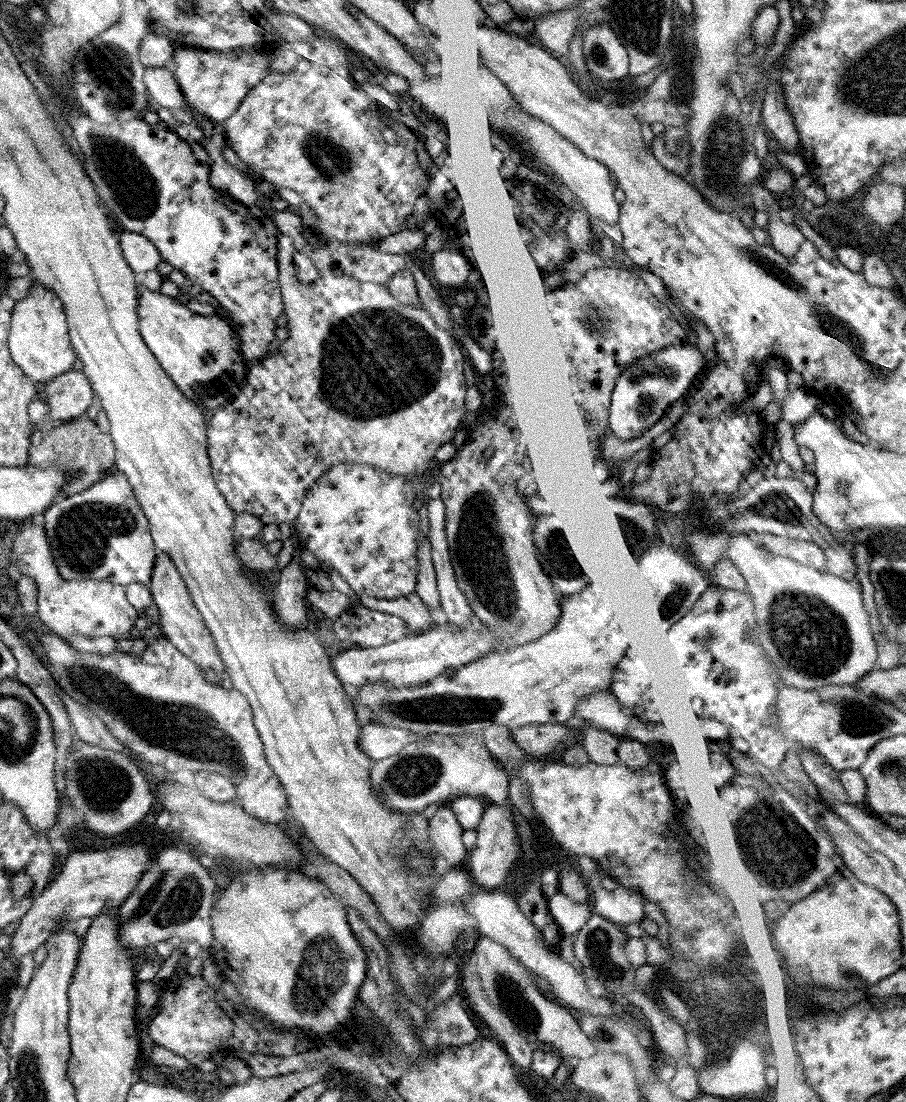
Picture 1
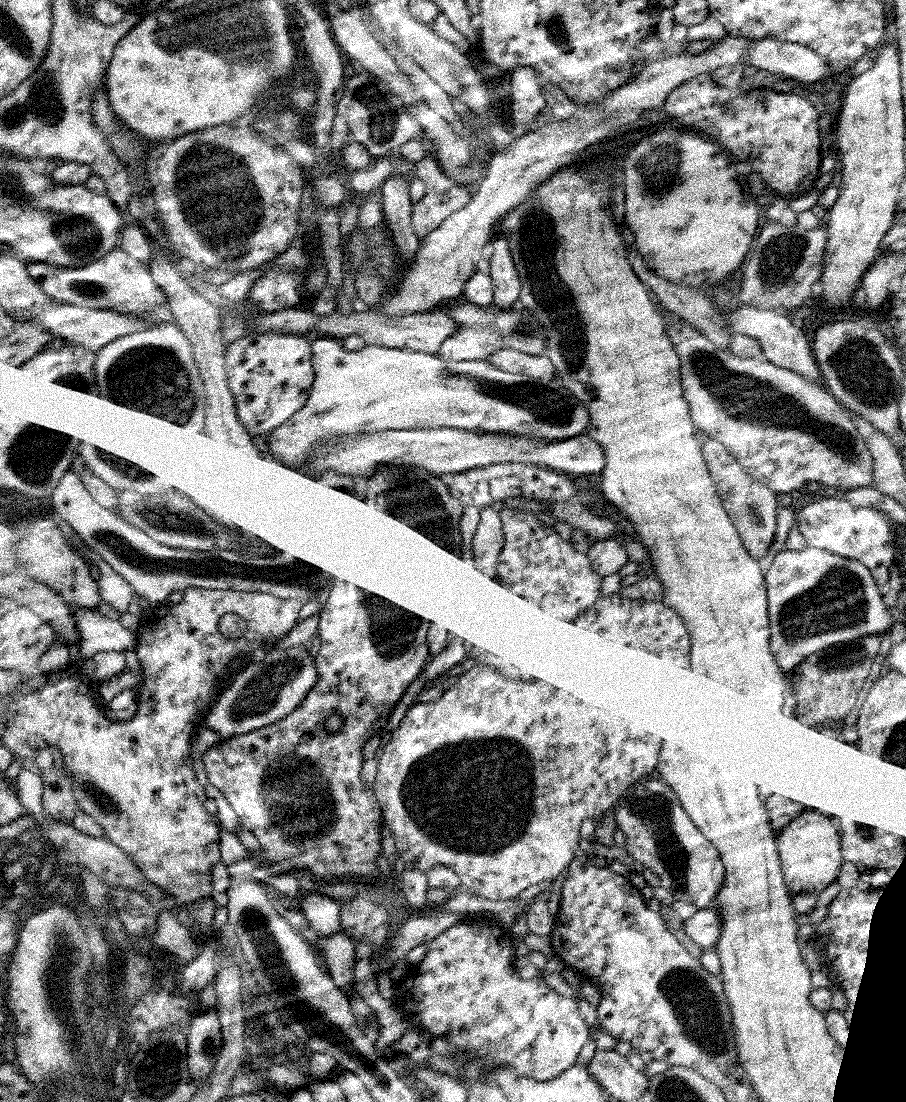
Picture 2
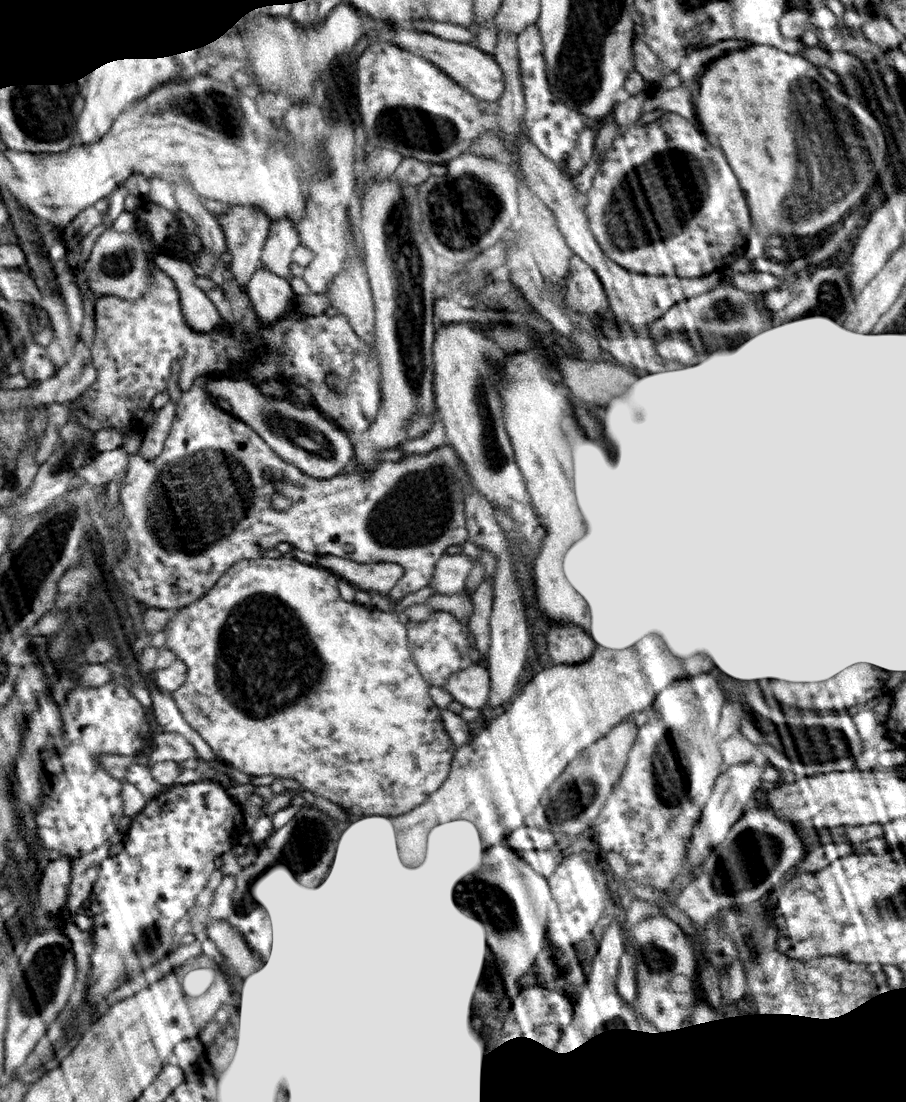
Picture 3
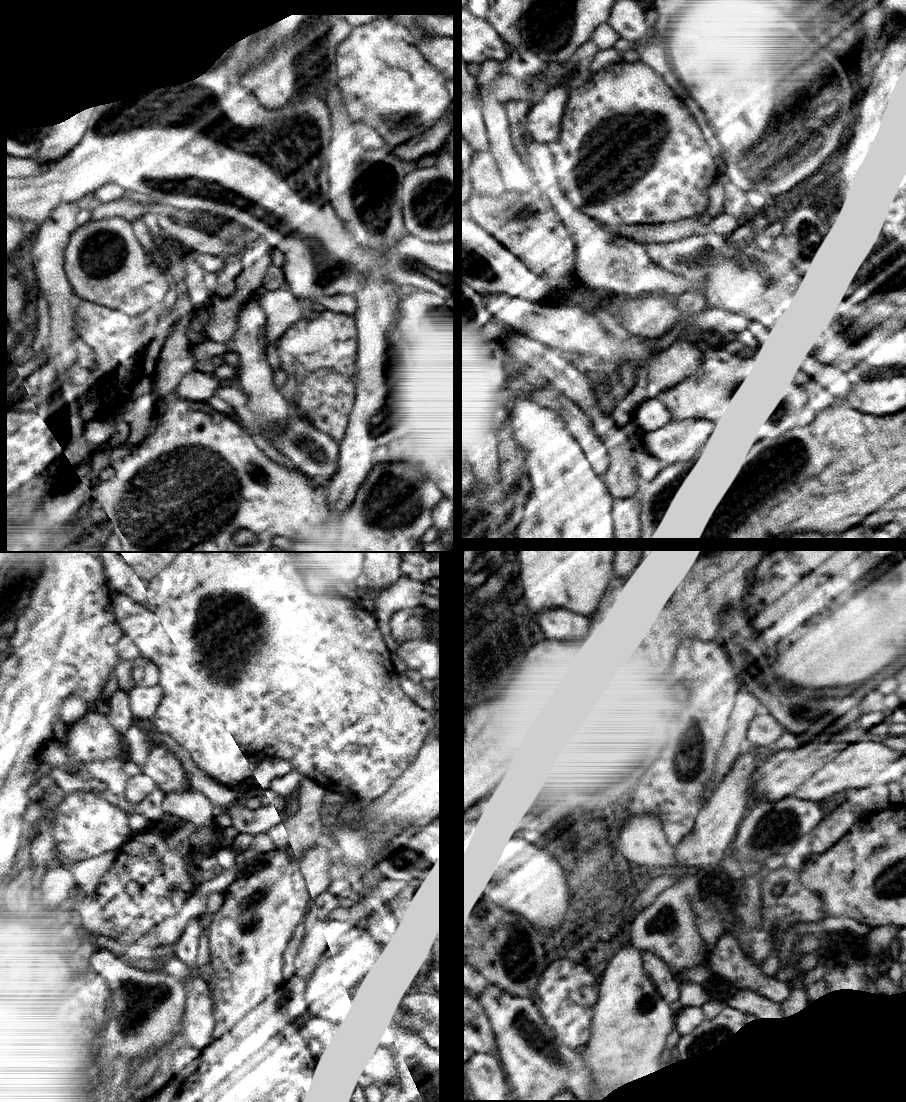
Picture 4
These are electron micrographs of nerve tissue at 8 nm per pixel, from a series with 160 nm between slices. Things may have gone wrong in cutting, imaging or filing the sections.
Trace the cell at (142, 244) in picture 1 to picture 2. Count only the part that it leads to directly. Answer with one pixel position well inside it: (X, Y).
(703, 926)

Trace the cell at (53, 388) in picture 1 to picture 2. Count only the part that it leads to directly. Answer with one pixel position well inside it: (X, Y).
(781, 810)

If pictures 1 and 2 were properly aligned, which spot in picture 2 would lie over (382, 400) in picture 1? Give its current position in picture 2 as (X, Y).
(478, 756)

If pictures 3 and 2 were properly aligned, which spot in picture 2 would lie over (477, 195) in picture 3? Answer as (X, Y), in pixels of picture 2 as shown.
(143, 371)

